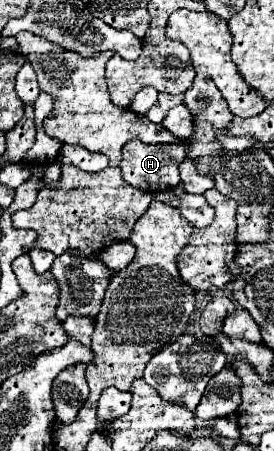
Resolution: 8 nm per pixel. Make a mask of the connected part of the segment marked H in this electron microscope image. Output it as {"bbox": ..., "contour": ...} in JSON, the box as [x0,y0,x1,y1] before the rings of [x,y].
{"bbox":[120,140,186,192],"contour":[[[130,140],[124,150],[124,160],[120,162],[120,170],[122,170],[122,178],[140,190],[146,192],[158,192],[158,190],[166,190],[166,188],[174,188],[180,182],[178,176],[178,166],[186,160],[186,148],[182,144],[142,144],[138,140]]]}

